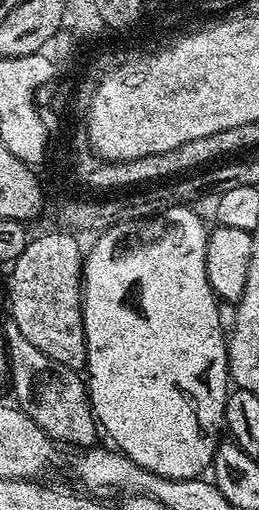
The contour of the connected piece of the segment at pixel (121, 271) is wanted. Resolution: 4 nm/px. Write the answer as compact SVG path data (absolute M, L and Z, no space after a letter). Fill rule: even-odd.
M187 205L170 207L164 213L172 217L172 225L168 225L168 233L164 233L164 241L156 241L156 245L144 245L144 249L136 249L136 253L124 253L124 257L116 257L112 253L112 232L108 229L101 232L92 250L87 250L84 259L84 334L88 344L88 363L86 366L86 388L88 398L92 400L92 411L97 422L108 432L108 437L119 452L125 453L138 467L146 467L146 471L154 471L166 479L190 479L200 477L211 466L212 456L222 440L224 429L224 408L230 392L228 375L228 342L226 334L219 326L219 307L221 302L216 292L210 287L206 275L206 243L209 230L200 229L200 217L195 208Z

